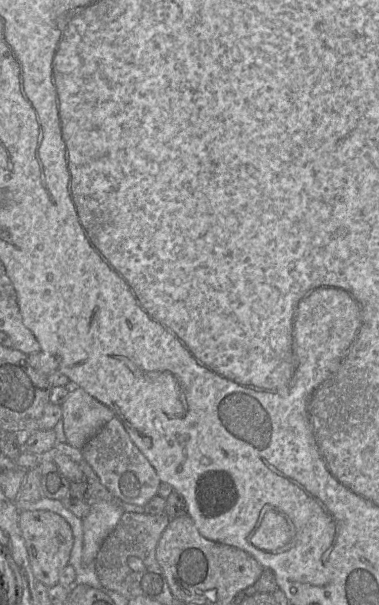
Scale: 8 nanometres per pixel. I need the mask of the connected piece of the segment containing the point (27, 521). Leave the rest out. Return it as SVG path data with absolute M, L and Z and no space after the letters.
M21 510L18 523L35 579L48 588L57 585L61 571L69 564L73 547L69 523L59 514L47 510Z

